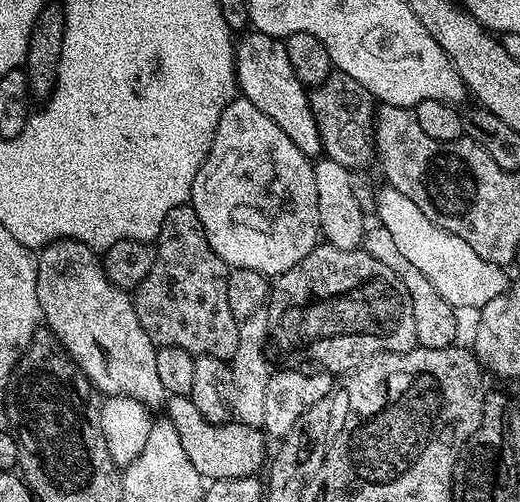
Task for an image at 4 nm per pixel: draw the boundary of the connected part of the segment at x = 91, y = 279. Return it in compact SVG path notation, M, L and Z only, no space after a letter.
M52 241L36 258L44 324L87 375L94 390L105 397L130 397L150 407L160 406L167 394L155 367L158 346L143 331L133 297L107 279L98 250L82 241Z

